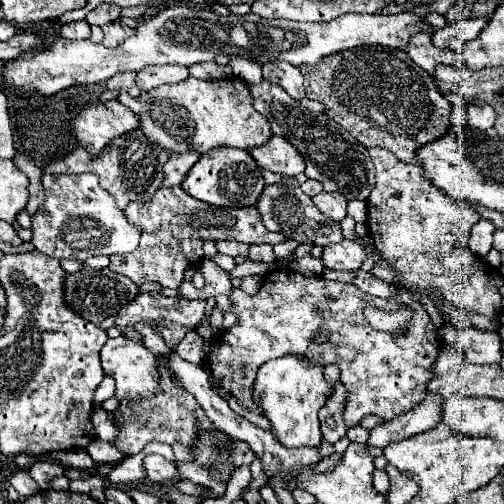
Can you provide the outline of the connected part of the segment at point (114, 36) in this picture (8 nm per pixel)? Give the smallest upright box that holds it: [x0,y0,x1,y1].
[102,20,134,48]

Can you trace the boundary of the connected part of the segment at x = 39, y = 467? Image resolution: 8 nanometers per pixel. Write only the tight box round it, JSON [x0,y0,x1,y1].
[28,460,64,490]

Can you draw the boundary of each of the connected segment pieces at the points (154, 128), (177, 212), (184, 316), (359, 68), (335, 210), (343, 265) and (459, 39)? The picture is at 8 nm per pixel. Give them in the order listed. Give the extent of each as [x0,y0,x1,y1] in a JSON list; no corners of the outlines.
[[118,76,272,154],[110,186,286,288],[114,292,204,350],[300,46,450,162],[312,192,348,222],[322,240,366,270],[432,16,488,54]]

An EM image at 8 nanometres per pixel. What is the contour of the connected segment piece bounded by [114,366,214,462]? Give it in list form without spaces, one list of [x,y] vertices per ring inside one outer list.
[[[160,366],[160,386],[154,398],[150,400],[138,400],[138,402],[128,402],[122,400],[120,406],[114,410],[116,424],[120,424],[120,436],[114,440],[114,446],[122,452],[122,444],[128,446],[128,452],[140,452],[148,442],[158,440],[164,444],[170,444],[174,448],[176,460],[190,462],[192,460],[192,442],[198,438],[198,428],[212,430],[212,422],[208,416],[202,412],[198,402],[190,392],[184,388],[178,388],[172,382],[172,376]]]

